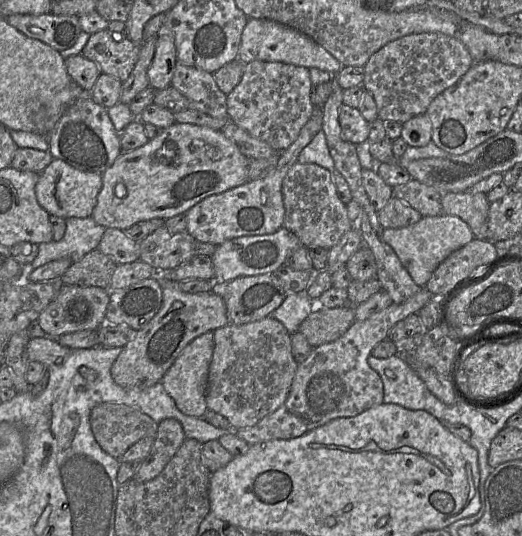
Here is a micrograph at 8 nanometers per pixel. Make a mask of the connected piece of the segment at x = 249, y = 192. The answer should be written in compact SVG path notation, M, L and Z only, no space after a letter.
M322 108L315 111L301 129L297 139L284 151L276 167L264 178L246 183L225 192L211 195L198 202L186 213L187 232L196 240L218 246L242 236L272 234L283 227L285 208L282 182L289 169L298 161L301 151L322 129Z

